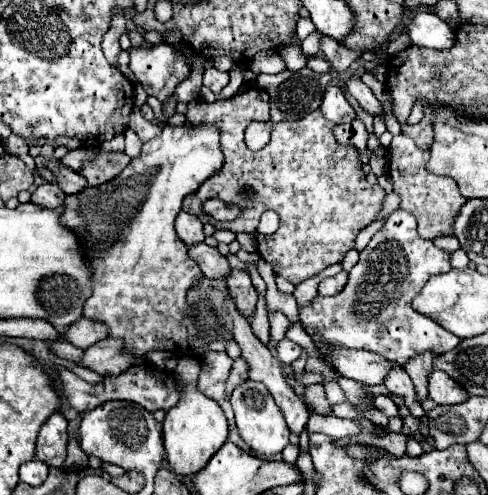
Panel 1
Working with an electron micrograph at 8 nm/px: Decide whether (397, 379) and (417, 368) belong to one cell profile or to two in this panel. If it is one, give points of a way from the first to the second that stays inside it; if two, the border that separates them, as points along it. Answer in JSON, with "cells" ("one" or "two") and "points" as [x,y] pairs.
{"cells":"two","points":[[404,367],[404,370],[406,370],[408,376],[410,376],[412,382],[414,383],[418,400],[421,403]]}

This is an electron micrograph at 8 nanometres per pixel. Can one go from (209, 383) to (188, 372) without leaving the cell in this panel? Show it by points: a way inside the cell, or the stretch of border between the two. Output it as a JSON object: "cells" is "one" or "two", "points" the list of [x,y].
{"cells":"two","points":[[200,360],[201,372],[199,373],[197,389],[202,394],[208,396],[208,398],[220,404],[229,426]]}

